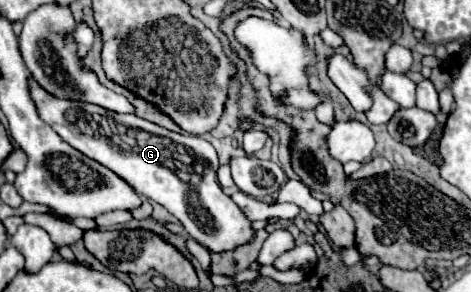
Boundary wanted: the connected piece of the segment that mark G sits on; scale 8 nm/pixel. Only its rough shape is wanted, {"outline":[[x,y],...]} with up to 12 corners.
{"outline":[[56,99],[40,117],[74,149],[226,253],[252,221],[216,181],[214,147],[132,113]]}

